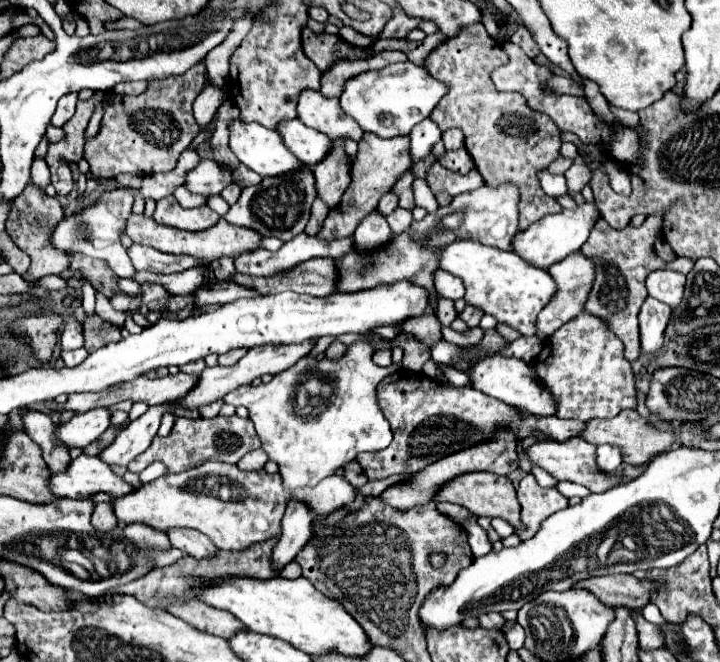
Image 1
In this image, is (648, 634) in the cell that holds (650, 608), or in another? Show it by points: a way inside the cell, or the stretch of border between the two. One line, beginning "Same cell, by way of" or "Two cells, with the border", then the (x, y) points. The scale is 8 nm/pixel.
Two cells, with the border (640, 612), (648, 622), (656, 624), (656, 626), (660, 627)

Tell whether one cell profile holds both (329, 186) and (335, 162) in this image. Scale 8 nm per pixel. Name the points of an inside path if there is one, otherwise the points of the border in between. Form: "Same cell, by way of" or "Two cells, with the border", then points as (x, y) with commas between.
Same cell, by way of (333, 175)

